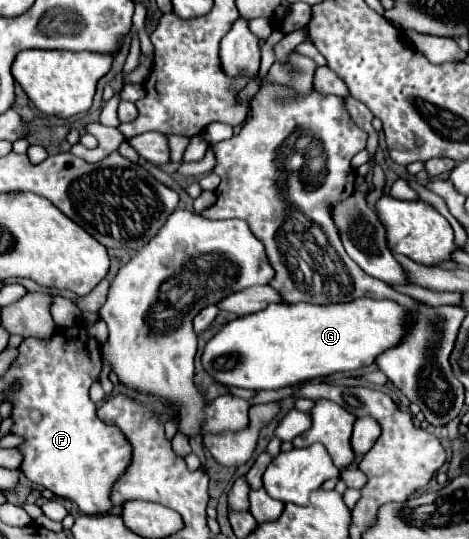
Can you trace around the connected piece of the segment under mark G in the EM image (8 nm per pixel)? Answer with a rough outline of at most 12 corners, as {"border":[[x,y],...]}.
{"border":[[391,299],[273,303],[203,349],[221,385],[283,389],[397,345]]}

